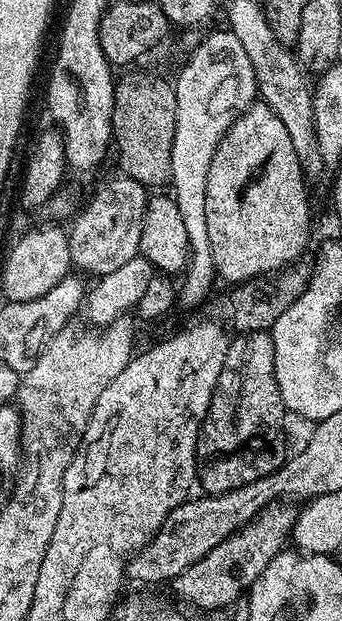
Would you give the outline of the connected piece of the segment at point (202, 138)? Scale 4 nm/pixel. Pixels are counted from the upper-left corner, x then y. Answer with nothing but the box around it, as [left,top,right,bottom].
[169,29,259,308]

